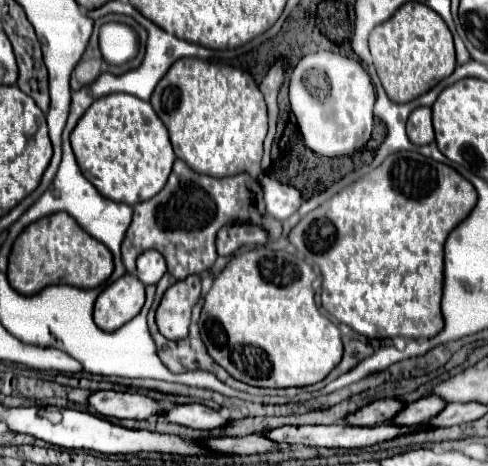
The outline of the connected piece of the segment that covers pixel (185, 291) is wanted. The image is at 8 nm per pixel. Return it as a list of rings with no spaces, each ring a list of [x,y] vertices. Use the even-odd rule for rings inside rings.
[[[194,274],[170,286],[156,310],[156,324],[170,340],[188,336],[192,308],[200,300],[200,276]]]

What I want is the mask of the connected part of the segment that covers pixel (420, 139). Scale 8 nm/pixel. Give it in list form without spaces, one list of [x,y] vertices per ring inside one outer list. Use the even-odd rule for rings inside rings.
[[[422,106],[422,108],[416,108],[410,118],[408,118],[408,124],[406,124],[406,132],[408,132],[408,138],[412,144],[416,146],[424,146],[424,144],[430,144],[434,142],[434,128],[432,128],[432,110]]]

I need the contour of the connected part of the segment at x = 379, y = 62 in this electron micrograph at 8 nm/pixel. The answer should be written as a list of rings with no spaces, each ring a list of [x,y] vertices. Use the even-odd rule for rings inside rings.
[[[418,2],[400,6],[390,20],[372,30],[370,52],[378,78],[388,98],[396,104],[404,104],[422,96],[440,80],[448,78],[456,68],[452,32],[434,10]]]

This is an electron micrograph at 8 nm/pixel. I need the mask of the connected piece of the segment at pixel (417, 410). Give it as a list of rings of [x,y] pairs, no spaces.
[[[430,394],[426,398],[420,398],[416,402],[410,402],[404,408],[404,412],[398,414],[392,422],[394,424],[406,424],[406,426],[420,424],[420,422],[426,422],[428,418],[434,418],[434,414],[440,414],[444,408],[446,408],[446,404],[442,402],[442,398]]]

